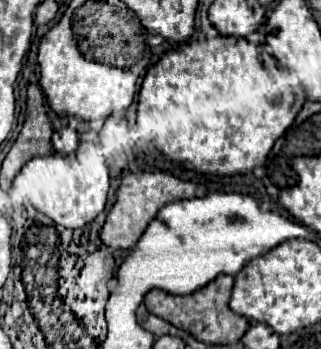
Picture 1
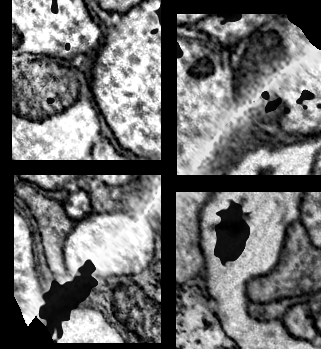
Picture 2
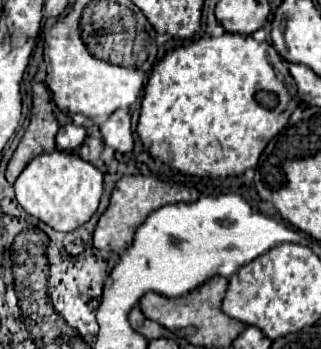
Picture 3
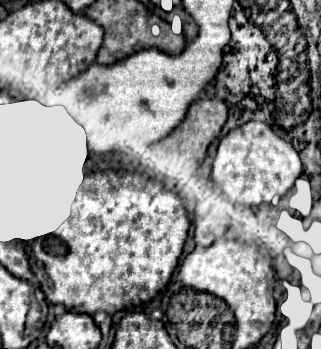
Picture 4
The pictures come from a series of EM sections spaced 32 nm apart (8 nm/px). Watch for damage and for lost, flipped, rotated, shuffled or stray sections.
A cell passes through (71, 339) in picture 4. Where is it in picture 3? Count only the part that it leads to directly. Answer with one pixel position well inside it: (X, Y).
(242, 12)

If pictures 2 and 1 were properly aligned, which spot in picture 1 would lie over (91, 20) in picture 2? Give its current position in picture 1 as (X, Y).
(192, 19)

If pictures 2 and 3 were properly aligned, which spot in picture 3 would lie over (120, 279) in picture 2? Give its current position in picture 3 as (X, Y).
(39, 223)

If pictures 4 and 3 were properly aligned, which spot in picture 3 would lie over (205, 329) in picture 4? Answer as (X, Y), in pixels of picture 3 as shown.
(111, 27)

